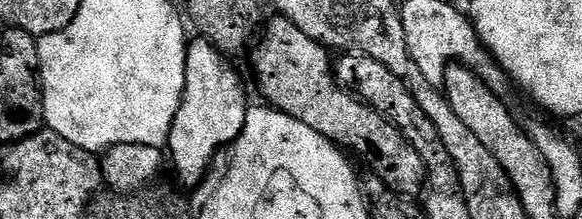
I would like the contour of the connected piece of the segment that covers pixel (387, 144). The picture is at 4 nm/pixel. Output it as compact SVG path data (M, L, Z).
M277 19L265 25L264 35L257 41L258 49L256 49L256 44L253 51L249 53L250 60L254 63L254 76L258 79L258 88L262 91L263 98L266 99L263 101L269 107L296 118L296 122L304 122L304 126L316 130L316 134L320 134L326 140L331 140L333 144L338 145L347 153L355 152L371 168L369 171L379 176L399 196L417 197L426 187L426 164L422 160L421 151L409 144L401 130L391 124L386 117L381 116L375 108L370 107L369 104L363 104L357 95L351 94L339 85L334 78L331 53L323 44L308 38L308 34L304 34L304 30L297 28L291 20Z

